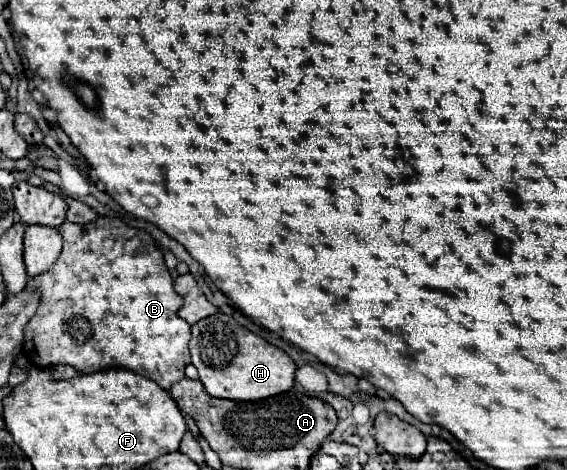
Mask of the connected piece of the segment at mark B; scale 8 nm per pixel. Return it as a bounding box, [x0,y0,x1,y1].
[23,218,191,390]

